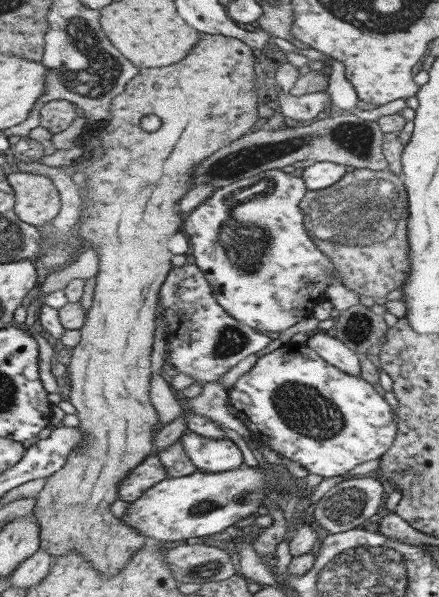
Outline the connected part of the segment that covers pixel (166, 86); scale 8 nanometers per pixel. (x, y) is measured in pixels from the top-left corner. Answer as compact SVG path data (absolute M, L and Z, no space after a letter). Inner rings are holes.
M203 33L200 43L198 43L200 49L196 49L196 53L192 53L192 57L184 59L182 63L176 63L172 67L164 67L164 69L141 69L142 73L135 79L132 79L128 85L126 85L126 91L119 97L114 99L112 103L112 119L106 123L106 128L102 123L97 124L97 129L90 128L86 133L79 135L75 141L75 147L82 149L81 163L92 159L92 147L90 146L90 140L97 139L100 141L102 155L100 159L92 162L92 165L84 169L84 173L87 175L87 179L84 182L84 186L88 186L91 189L91 195L86 200L82 198L82 213L78 217L78 231L83 237L83 243L88 246L94 246L98 248L98 256L100 256L100 270L96 277L96 285L94 289L93 302L89 309L86 323L82 327L82 341L73 348L72 363L69 365L69 379L71 380L72 393L69 394L69 401L76 408L75 414L79 418L78 429L82 429L84 433L84 443L80 448L76 448L74 452L70 453L70 457L67 459L65 466L54 475L50 476L45 483L42 490L37 496L37 504L35 507L34 517L38 518L40 522L40 547L44 550L48 550L54 558L66 554L72 550L78 550L84 554L84 558L88 557L96 569L100 569L104 575L116 575L118 571L122 571L126 567L126 563L136 557L136 552L140 548L146 547L148 543L152 541L148 536L140 534L138 528L126 524L124 520L116 513L112 512L110 505L114 501L120 500L120 483L130 476L130 473L138 468L142 463L148 459L148 457L154 455L154 439L159 430L156 430L156 425L160 423L159 412L153 404L150 389L152 389L152 377L153 377L153 351L156 341L156 328L157 327L157 309L160 300L160 289L162 285L167 282L167 278L173 269L173 257L174 253L171 251L170 241L171 237L176 233L183 231L185 225L185 217L176 212L176 205L186 196L186 193L192 189L193 170L196 163L204 161L204 157L213 155L214 151L222 149L231 145L234 141L240 140L243 135L249 132L255 131L260 126L260 119L258 119L258 93L256 93L256 71L254 71L254 65L256 65L256 59L254 59L254 48L250 47L247 43L244 43L242 39L236 39L234 37L226 37L226 35L212 35ZM144 115L158 115L164 119L164 125L160 131L154 131L154 133L148 133L140 127L140 121Z

